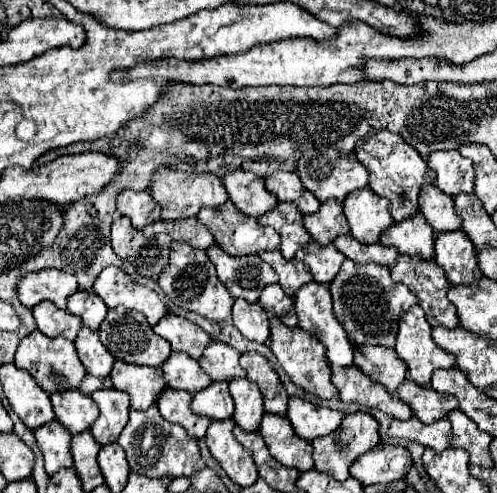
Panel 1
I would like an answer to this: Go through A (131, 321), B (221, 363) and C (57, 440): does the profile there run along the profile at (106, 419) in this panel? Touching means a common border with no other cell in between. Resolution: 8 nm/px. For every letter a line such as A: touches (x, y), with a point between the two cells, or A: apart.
A: apart
B: apart
C: apart

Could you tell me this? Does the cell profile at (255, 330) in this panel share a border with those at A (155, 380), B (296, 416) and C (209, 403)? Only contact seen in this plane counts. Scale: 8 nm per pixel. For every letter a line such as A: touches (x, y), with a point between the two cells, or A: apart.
A: apart
B: apart
C: apart

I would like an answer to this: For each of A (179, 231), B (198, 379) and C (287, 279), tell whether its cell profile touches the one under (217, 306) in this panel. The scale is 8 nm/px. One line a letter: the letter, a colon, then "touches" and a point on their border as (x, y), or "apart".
A: touches (189, 244)
B: apart
C: apart

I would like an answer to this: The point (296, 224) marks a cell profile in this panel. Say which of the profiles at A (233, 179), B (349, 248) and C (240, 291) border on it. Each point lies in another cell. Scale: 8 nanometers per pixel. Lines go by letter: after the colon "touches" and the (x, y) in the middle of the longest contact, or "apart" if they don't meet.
A: touches (268, 211)
B: apart
C: apart

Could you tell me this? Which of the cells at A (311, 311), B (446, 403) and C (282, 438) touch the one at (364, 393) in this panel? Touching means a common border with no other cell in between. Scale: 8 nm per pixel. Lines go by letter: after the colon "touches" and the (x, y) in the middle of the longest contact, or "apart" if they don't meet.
A: touches (343, 367)
B: touches (405, 403)
C: apart

